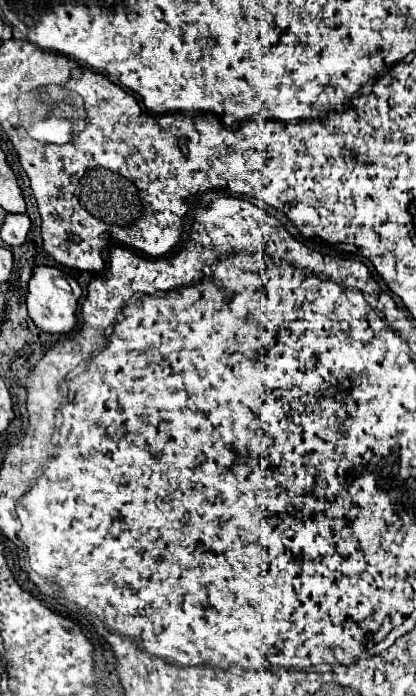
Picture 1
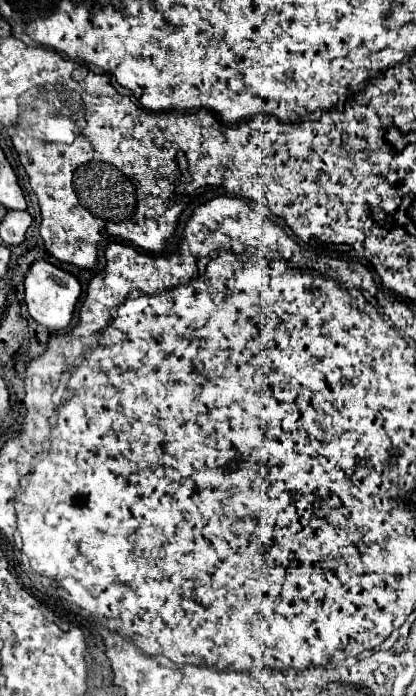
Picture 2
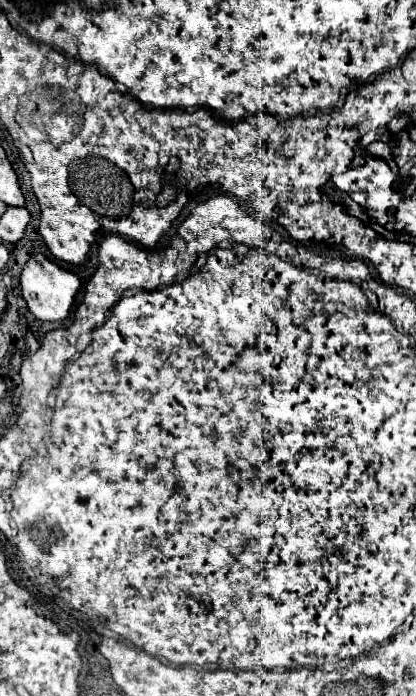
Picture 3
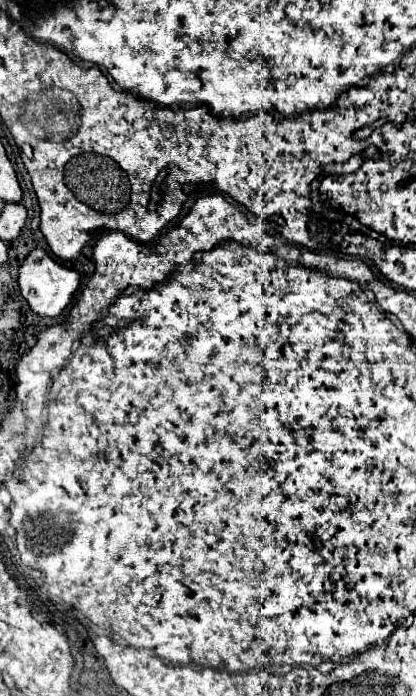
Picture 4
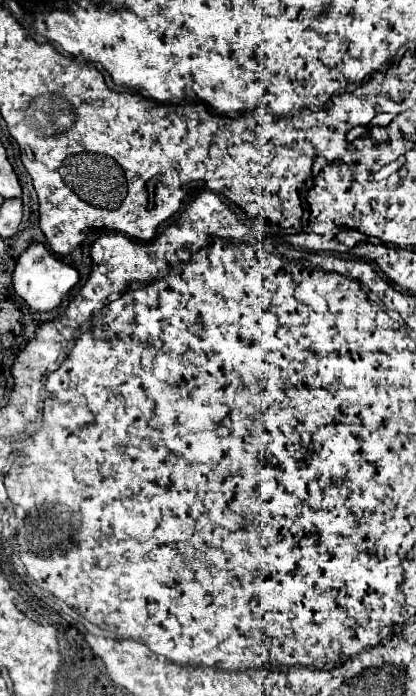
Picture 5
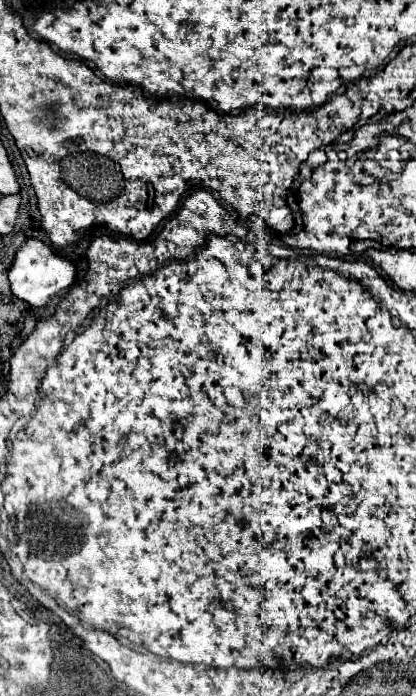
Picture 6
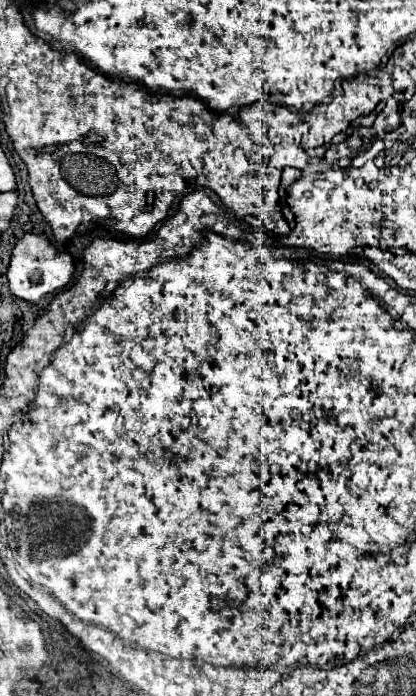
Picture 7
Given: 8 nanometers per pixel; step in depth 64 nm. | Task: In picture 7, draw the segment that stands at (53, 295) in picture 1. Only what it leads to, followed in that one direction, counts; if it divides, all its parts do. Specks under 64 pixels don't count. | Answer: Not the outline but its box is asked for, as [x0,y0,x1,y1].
[6,234,74,304]

